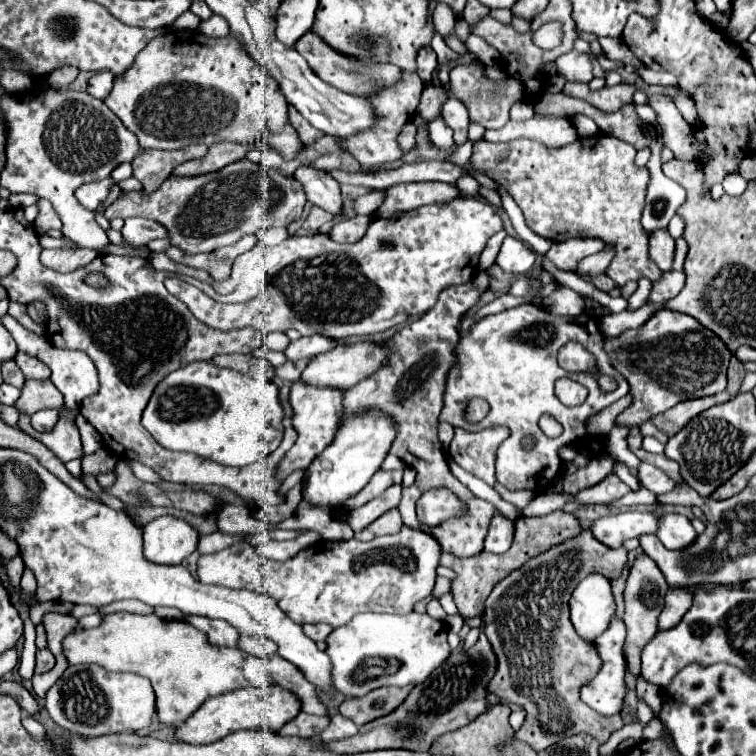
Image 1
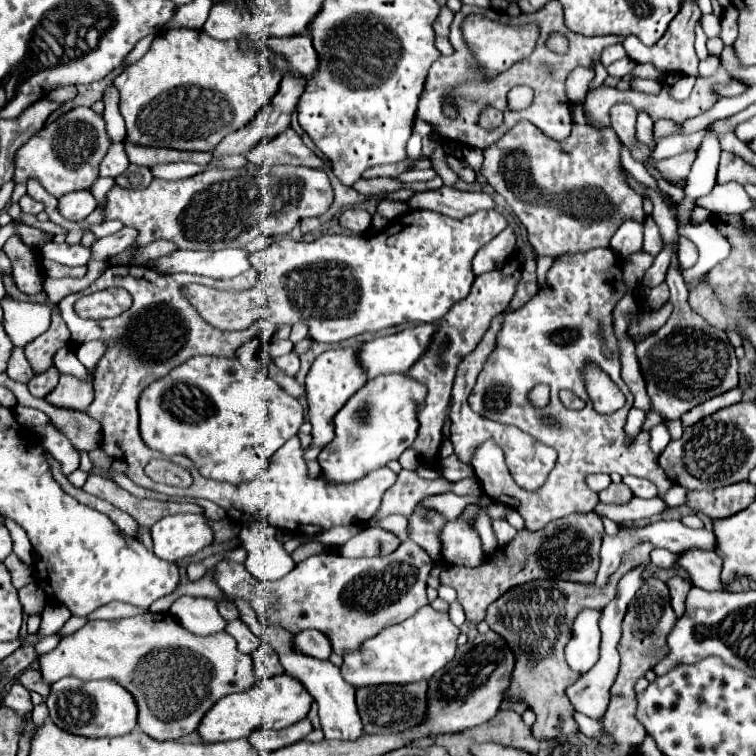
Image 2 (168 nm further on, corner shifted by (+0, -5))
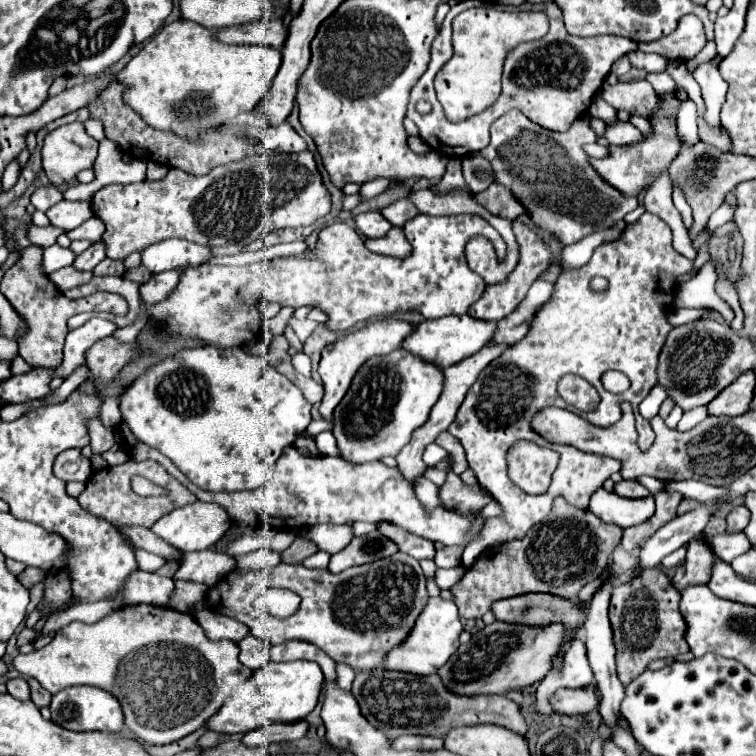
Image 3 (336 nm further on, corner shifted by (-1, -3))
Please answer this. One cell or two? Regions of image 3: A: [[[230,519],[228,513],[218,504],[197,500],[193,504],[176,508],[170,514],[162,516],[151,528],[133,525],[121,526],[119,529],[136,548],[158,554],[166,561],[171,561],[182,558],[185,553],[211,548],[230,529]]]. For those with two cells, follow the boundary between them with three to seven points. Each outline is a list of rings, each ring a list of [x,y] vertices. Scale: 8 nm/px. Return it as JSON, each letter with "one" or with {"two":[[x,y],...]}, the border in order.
{"A":{"two":[[151,528],[169,545],[172,545],[183,554]]}}

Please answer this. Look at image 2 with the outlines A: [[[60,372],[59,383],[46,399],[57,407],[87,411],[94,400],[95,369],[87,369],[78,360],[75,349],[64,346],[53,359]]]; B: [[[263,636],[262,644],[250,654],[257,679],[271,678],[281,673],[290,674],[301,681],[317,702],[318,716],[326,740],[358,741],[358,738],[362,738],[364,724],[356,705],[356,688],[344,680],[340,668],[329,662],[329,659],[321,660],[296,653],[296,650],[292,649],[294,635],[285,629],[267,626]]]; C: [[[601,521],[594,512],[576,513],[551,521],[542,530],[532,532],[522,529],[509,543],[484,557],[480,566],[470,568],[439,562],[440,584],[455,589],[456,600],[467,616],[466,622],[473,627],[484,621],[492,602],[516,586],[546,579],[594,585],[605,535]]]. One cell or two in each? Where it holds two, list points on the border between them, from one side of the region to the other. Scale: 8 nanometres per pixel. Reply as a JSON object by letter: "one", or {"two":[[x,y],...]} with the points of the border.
{"A":{"two":[[87,369],[87,375],[83,379],[70,373],[60,373]]},"B":{"two":[[263,639],[278,655],[284,672]]},"C":"one"}

